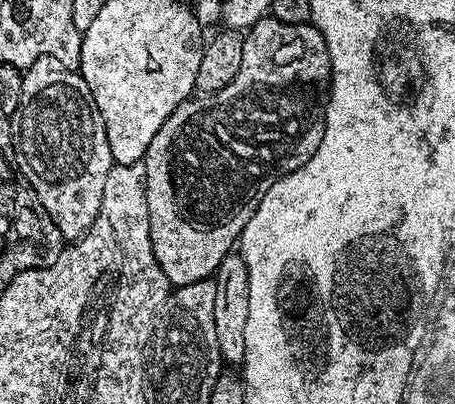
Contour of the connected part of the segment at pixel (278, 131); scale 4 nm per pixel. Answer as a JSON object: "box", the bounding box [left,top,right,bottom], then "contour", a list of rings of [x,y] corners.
{"box":[144,17,330,288],"contour":[[[267,17],[259,21],[254,27],[245,32],[242,48],[244,57],[240,57],[240,73],[236,73],[230,84],[225,85],[219,91],[210,94],[199,94],[197,97],[185,99],[160,125],[160,133],[152,137],[152,141],[146,150],[144,166],[146,169],[146,200],[148,201],[148,225],[152,237],[152,253],[156,253],[156,261],[160,269],[164,269],[164,277],[168,277],[171,288],[192,285],[192,281],[204,281],[211,278],[217,271],[224,257],[235,250],[234,242],[243,238],[246,226],[248,226],[268,189],[277,179],[283,179],[285,175],[291,175],[296,169],[300,169],[320,149],[320,141],[324,137],[324,96],[330,89],[330,58],[328,57],[328,45],[324,37],[314,28],[314,24],[297,23],[288,25],[284,21],[273,17]]]}

